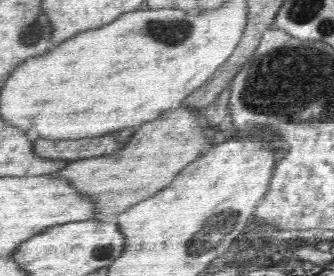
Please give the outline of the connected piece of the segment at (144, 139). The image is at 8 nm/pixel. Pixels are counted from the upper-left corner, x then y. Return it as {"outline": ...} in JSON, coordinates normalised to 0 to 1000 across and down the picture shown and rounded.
{"outline":[[[539,384],[497,399],[467,435],[428,446],[368,540],[317,569],[213,583],[153,638],[210,659],[246,714],[275,721],[284,754],[278,797],[335,801],[392,746],[452,717],[503,674],[560,594],[638,529],[635,504],[623,504],[638,486],[641,471],[620,464],[605,417],[584,413],[566,384]]]}

